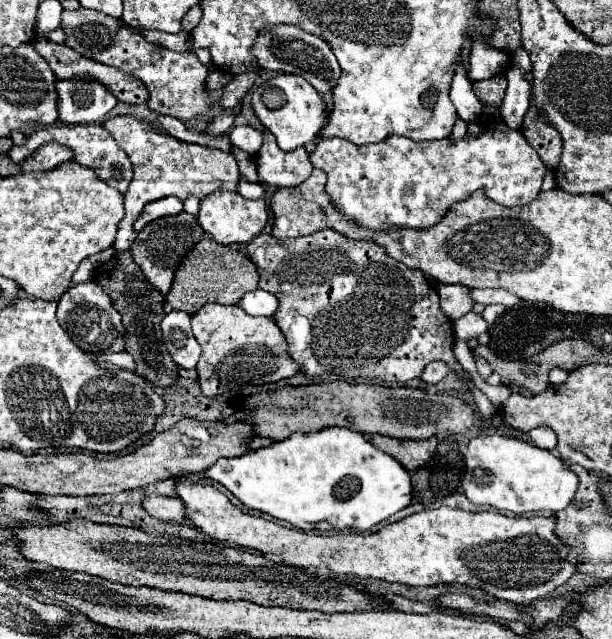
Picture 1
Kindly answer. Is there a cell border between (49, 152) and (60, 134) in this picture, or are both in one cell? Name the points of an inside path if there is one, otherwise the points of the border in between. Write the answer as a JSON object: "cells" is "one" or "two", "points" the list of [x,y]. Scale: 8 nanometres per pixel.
{"cells":"two","points":[[23,161],[32,153],[35,153],[38,147],[41,147],[48,141],[57,141],[66,147],[70,147],[74,152],[73,160]]}

